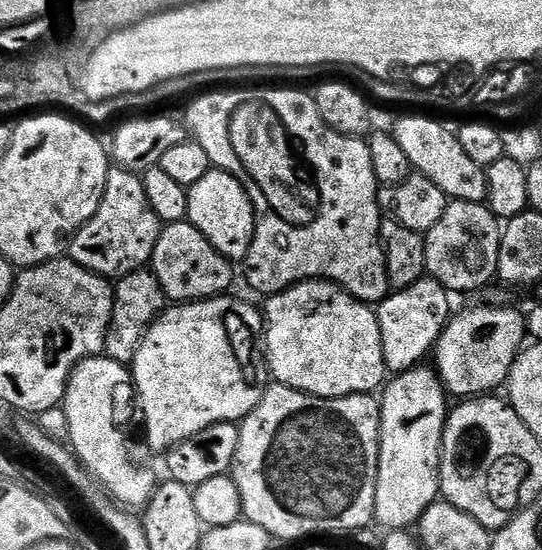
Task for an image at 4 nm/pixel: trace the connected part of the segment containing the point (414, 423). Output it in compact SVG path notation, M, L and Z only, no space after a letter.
M420 365L413 371L396 374L382 388L379 399L379 460L373 519L376 524L387 527L383 529L388 532L414 528L431 504L440 498L439 458L443 452L443 430L449 414L449 399L438 375L434 370L427 368L426 371L425 368L426 366Z

